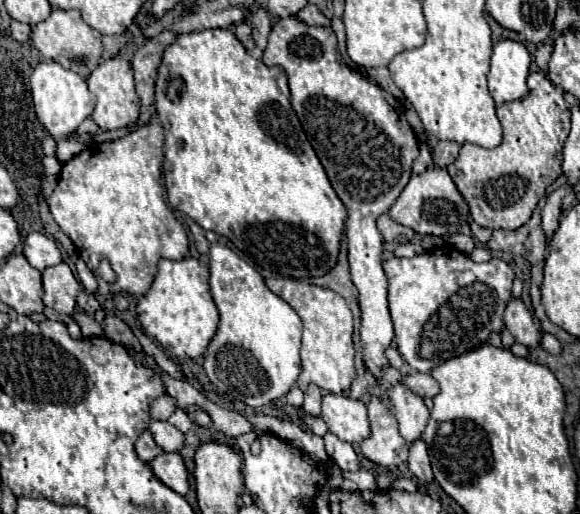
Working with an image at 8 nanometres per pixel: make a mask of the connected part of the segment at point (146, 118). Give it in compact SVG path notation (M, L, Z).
M163 31L157 37L149 39L131 61L133 73L135 73L135 87L139 95L139 119L137 125L143 127L155 117L155 99L153 99L153 87L157 79L157 67L161 63L163 49L175 41L175 33Z

